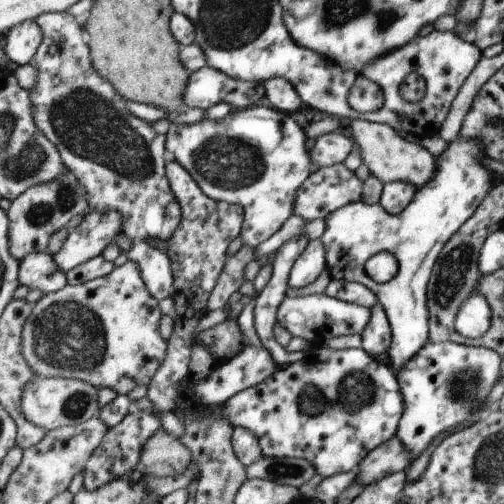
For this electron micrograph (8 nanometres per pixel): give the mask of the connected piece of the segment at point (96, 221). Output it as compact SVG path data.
M115 210L87 211L79 224L69 232L57 254L50 254L53 262L66 273L87 262L87 259L100 255L105 246L113 243L114 238L123 232L121 220L121 214Z

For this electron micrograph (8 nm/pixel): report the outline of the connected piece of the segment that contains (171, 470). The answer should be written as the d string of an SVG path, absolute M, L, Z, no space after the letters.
M161 427L145 440L138 463L143 466L143 474L158 476L186 474L192 465L189 450Z

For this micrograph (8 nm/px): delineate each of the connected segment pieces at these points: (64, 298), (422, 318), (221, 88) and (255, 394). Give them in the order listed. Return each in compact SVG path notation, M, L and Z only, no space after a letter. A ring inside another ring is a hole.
M126 260L108 275L80 285L65 285L57 292L45 293L32 303L31 312L21 331L21 353L37 377L61 377L81 380L97 389L110 388L127 395L139 384L147 385L165 356L165 342L159 338L157 302L145 288L137 264Z
M457 134L454 141L449 141L445 149L437 158L437 171L433 172L432 179L417 188L411 202L399 212L391 214L385 212L380 204L365 204L359 200L337 208L325 216L325 230L319 236L319 242L324 245L327 253L326 269L333 280L341 279L343 282L359 282L375 294L378 303L387 313L388 325L391 329L392 344L386 352L387 362L393 364L395 370L403 368L403 364L417 354L417 350L428 341L427 338L427 316L426 286L431 274L431 269L441 247L449 237L463 224L473 211L480 206L481 200L485 198L493 185L493 173L483 165L482 158L487 158L479 140L475 138L459 138ZM381 251L387 251L395 256L397 260L397 272L395 276L386 283L376 283L366 275L364 264Z
M201 67L189 73L183 95L184 107L205 110L218 102L229 104L233 111L252 107L264 96L262 83L245 82L225 76L211 67Z
M316 344L308 355L283 370L273 371L263 382L231 395L220 405L204 405L205 412L199 416L225 418L231 428L240 426L252 432L266 457L308 460L315 472L325 478L359 467L368 452L396 436L404 410L397 383L389 368L375 364L363 350L334 350Z

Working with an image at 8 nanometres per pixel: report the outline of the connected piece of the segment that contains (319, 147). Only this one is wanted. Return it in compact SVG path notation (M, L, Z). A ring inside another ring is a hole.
M343 130L321 134L316 138L311 150L312 170L343 163L347 154L354 148L351 139Z

